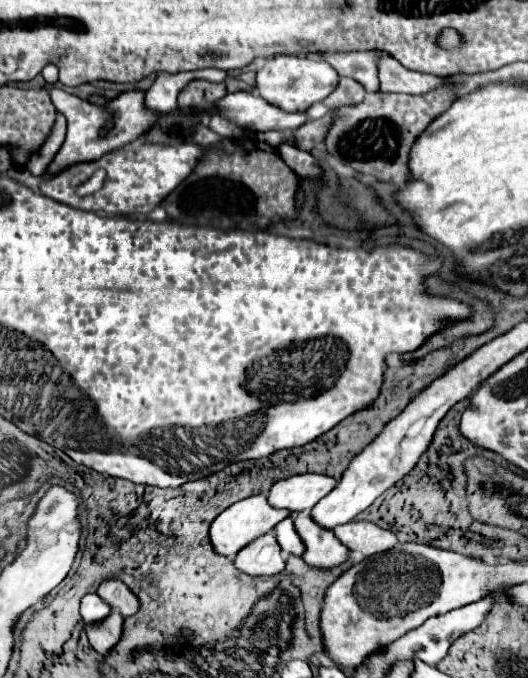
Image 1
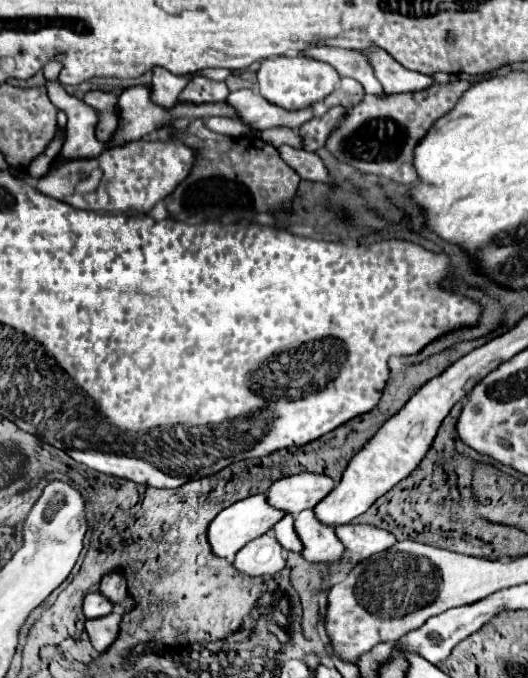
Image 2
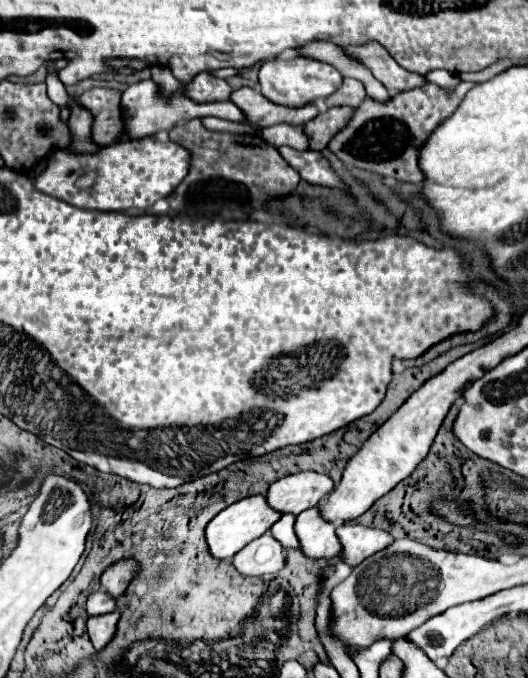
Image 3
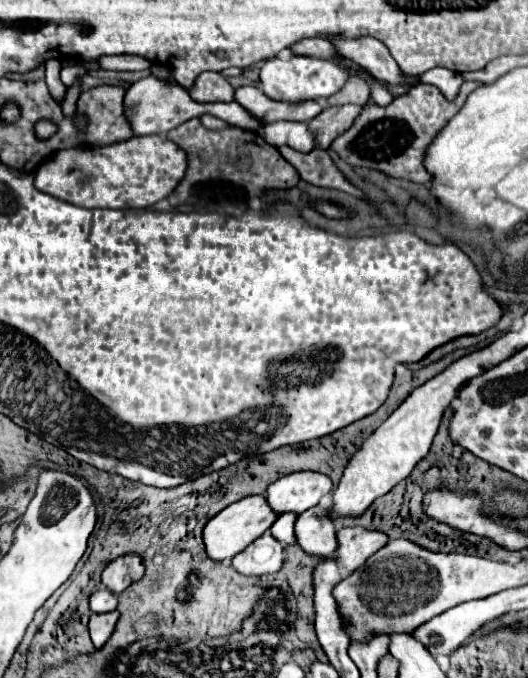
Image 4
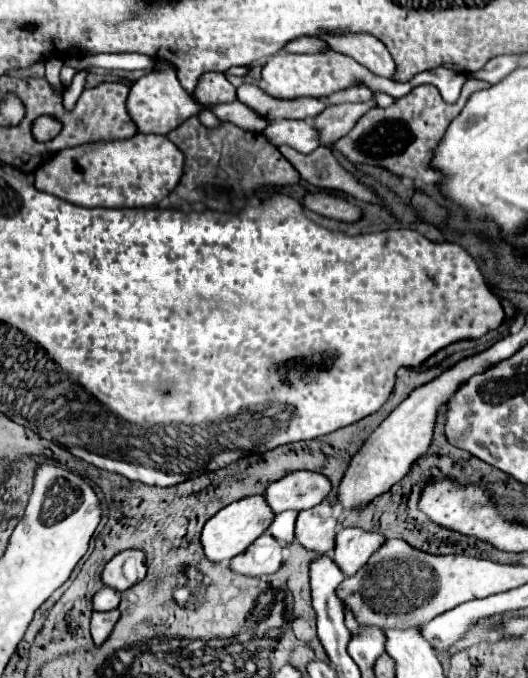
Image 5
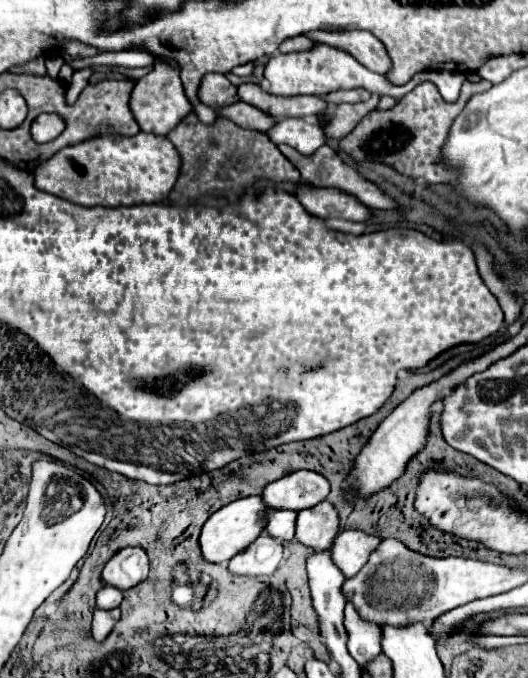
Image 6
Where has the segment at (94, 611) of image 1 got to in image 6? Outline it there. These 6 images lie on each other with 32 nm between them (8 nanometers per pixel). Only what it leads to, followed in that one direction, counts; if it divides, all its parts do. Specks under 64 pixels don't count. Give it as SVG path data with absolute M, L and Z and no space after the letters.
M104 586L96 596L96 606L104 608L104 610L112 610L112 608L120 606L122 600L124 600L124 590L114 588L114 586Z

